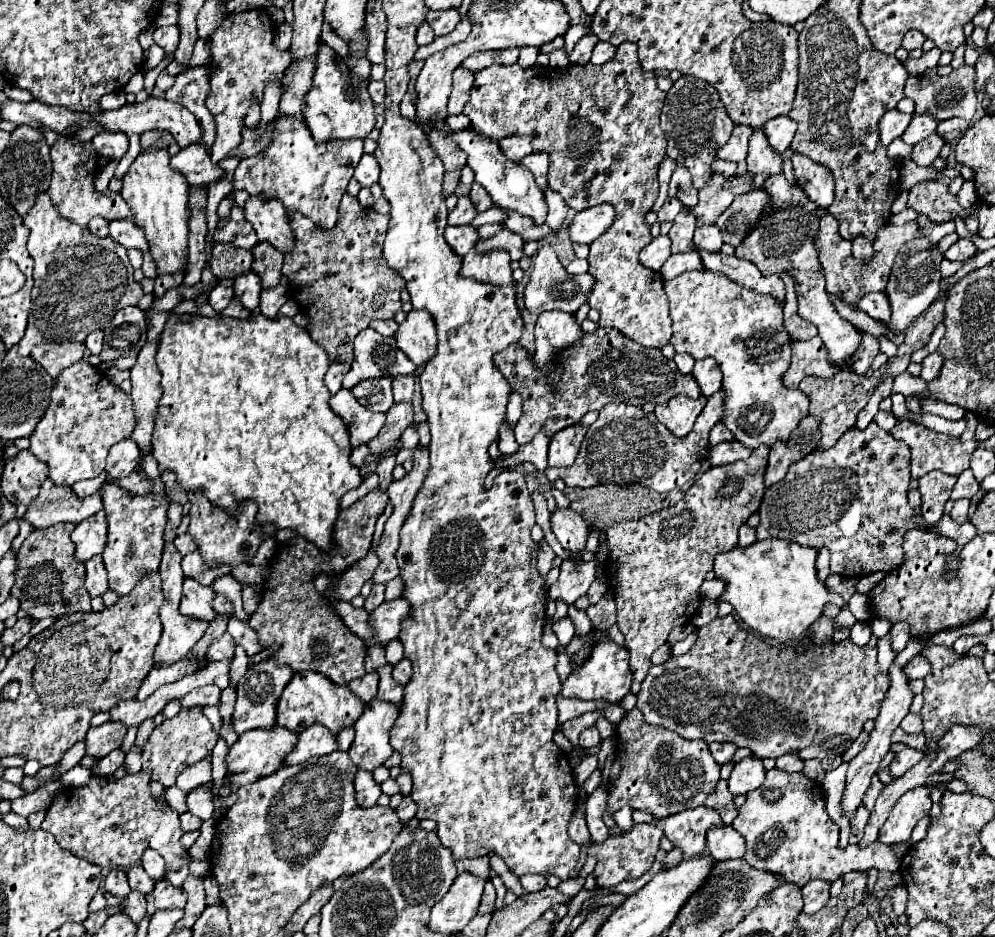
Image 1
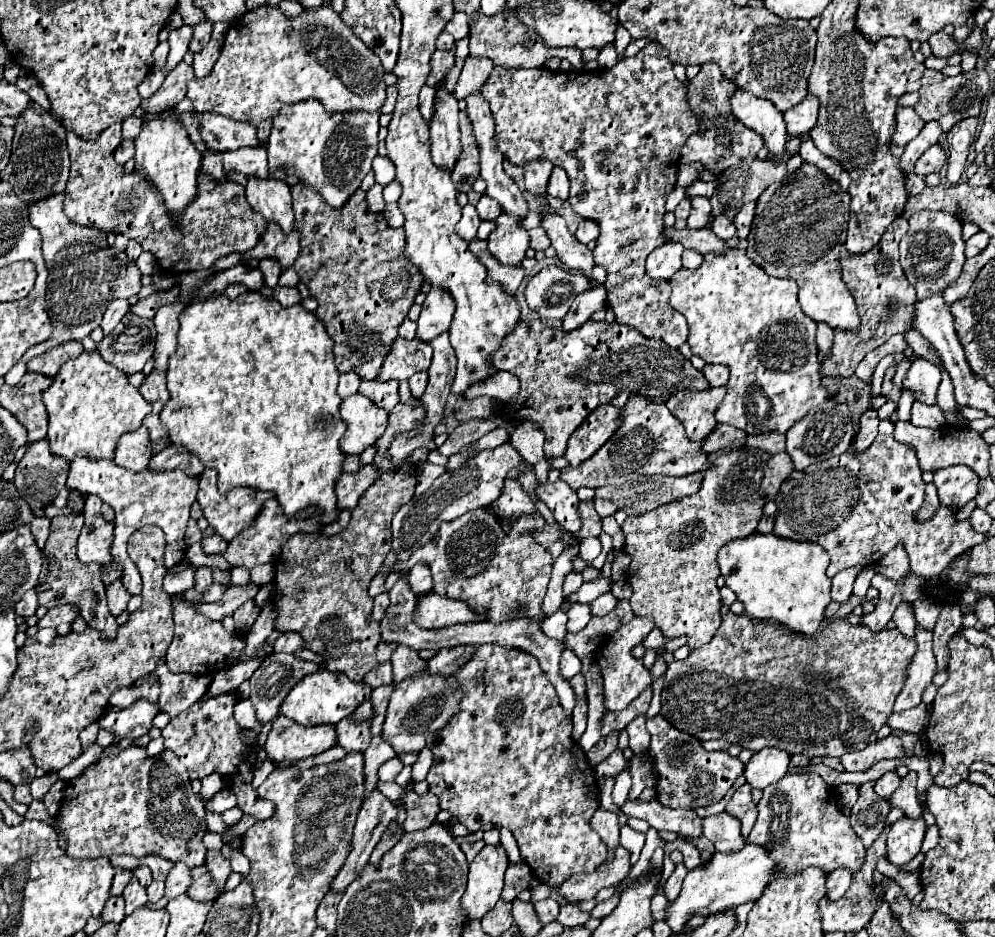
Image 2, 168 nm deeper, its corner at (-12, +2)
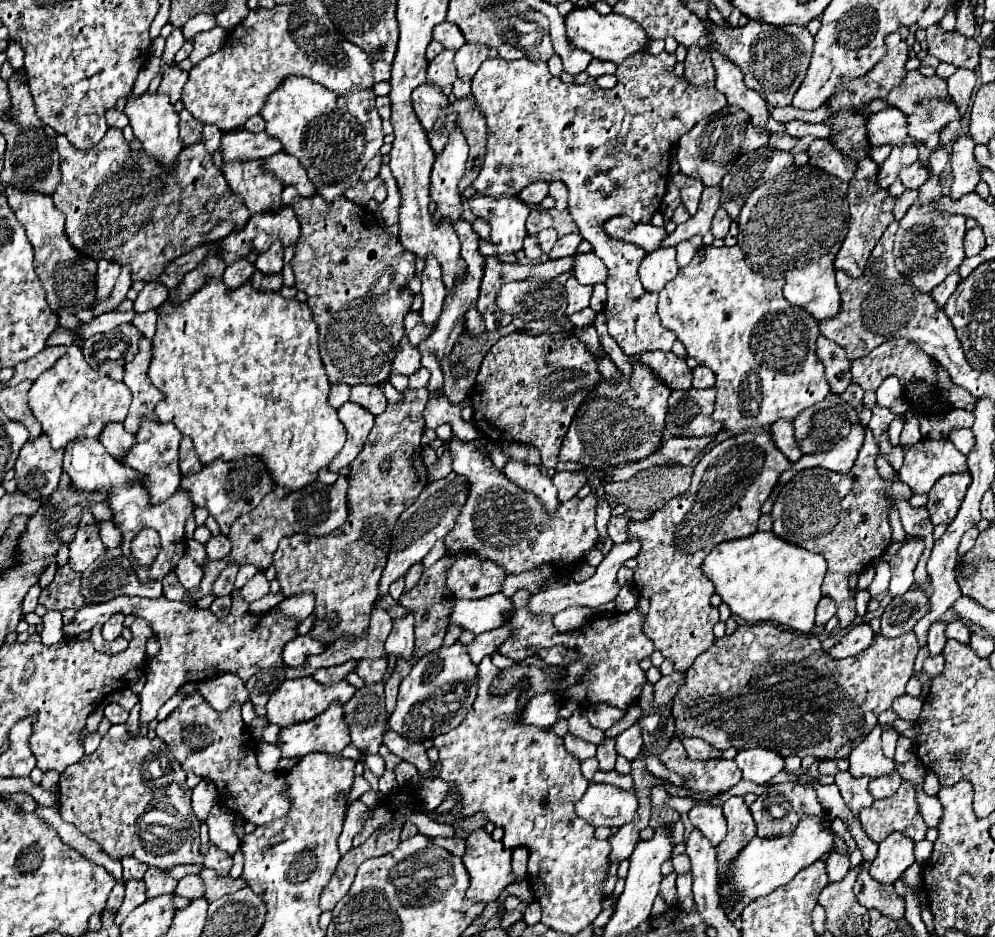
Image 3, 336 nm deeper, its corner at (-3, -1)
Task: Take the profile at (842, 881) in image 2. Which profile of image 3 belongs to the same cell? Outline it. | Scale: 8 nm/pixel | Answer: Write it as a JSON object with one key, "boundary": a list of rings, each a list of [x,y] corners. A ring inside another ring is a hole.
{"boundary":[[[830,854],[830,858],[826,860],[826,872],[830,882],[840,882],[848,872],[848,868],[850,868],[850,860],[844,854]]]}

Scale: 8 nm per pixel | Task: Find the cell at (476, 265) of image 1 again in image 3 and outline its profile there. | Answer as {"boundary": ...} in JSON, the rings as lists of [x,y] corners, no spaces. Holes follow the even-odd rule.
{"boundary":[[[476,194],[470,198],[472,212],[490,222],[490,242],[496,248],[496,254],[516,254],[522,250],[522,240],[526,238],[526,218],[530,208],[518,198],[492,198],[484,194]]]}

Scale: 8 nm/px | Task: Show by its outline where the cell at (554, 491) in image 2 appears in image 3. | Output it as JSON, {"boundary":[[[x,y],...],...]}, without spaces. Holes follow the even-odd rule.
{"boundary":[[[510,460],[508,466],[504,468],[504,474],[522,490],[536,494],[548,514],[554,514],[558,510],[560,500],[556,496],[556,486],[552,484],[552,480],[546,474],[542,474],[542,470],[538,470],[538,466]]]}

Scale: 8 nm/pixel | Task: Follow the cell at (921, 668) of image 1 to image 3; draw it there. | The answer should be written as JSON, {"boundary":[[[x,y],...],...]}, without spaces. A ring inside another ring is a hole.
{"boundary":[[[934,622],[930,626],[930,632],[928,632],[928,650],[930,650],[930,656],[938,656],[946,644],[946,628],[948,628],[948,622]]]}

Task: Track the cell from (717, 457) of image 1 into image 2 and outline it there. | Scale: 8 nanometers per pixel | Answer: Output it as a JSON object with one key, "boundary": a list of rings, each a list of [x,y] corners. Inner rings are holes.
{"boundary":[[[761,433],[761,435],[749,435],[747,447],[759,447],[767,453],[783,453],[785,451],[785,433]]]}

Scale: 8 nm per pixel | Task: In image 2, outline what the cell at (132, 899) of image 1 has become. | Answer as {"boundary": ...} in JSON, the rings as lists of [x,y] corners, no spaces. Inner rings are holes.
{"boundary":[[[153,881],[153,883],[147,887],[147,895],[149,895],[149,901],[151,901],[151,903],[157,903],[157,901],[165,895],[165,883],[163,883],[163,881]]]}

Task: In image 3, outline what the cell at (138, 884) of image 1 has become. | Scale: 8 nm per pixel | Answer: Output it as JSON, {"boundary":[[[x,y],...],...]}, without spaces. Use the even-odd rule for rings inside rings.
{"boundary":[[[122,858],[122,868],[124,868],[124,880],[140,880],[148,866],[142,862],[136,862],[136,858]]]}

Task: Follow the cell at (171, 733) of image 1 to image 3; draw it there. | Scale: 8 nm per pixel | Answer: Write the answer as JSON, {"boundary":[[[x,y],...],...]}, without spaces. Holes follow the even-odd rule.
{"boundary":[[[200,694],[186,698],[166,720],[158,722],[156,734],[168,744],[174,758],[180,762],[182,770],[192,770],[200,778],[208,778],[218,786],[220,798],[238,798],[240,802],[250,802],[250,810],[230,808],[244,816],[246,822],[256,826],[268,824],[288,812],[288,798],[280,794],[284,778],[278,772],[262,772],[256,764],[256,742],[248,734],[242,716],[240,704],[230,704],[224,712],[214,710]]]}

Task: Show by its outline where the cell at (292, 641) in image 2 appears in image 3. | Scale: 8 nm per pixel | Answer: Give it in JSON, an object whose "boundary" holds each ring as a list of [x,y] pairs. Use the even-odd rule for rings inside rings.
{"boundary":[[[296,636],[294,640],[286,642],[286,646],[282,648],[282,660],[286,666],[302,666],[306,656],[310,654],[320,654],[324,652],[324,642],[316,642],[314,638],[306,636]]]}

